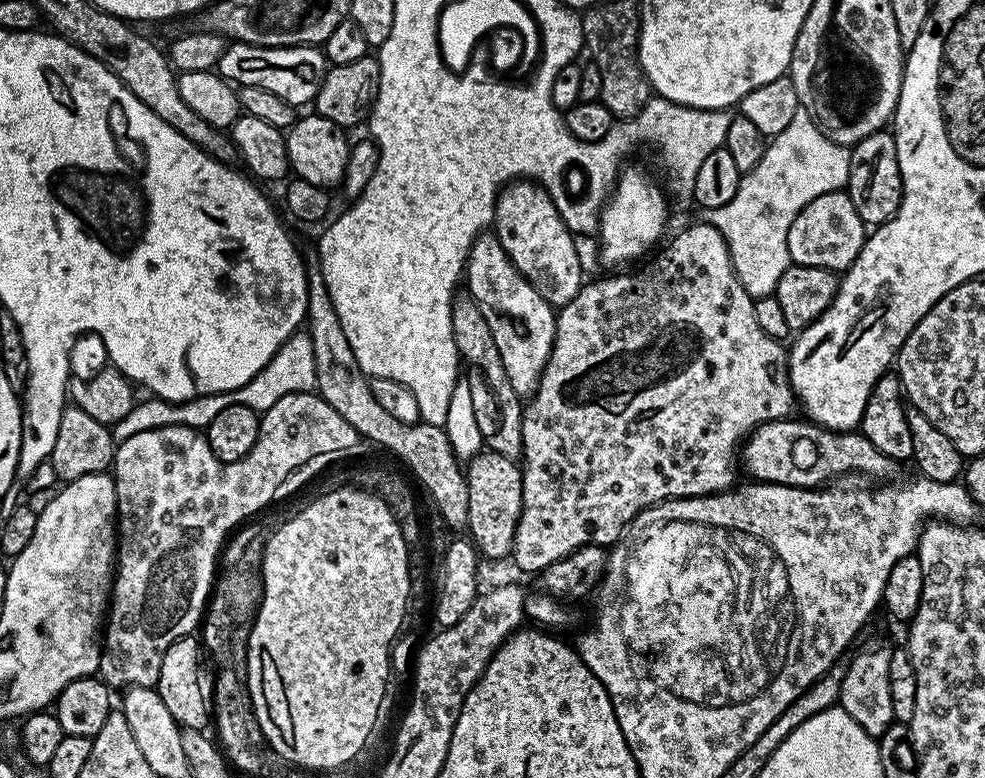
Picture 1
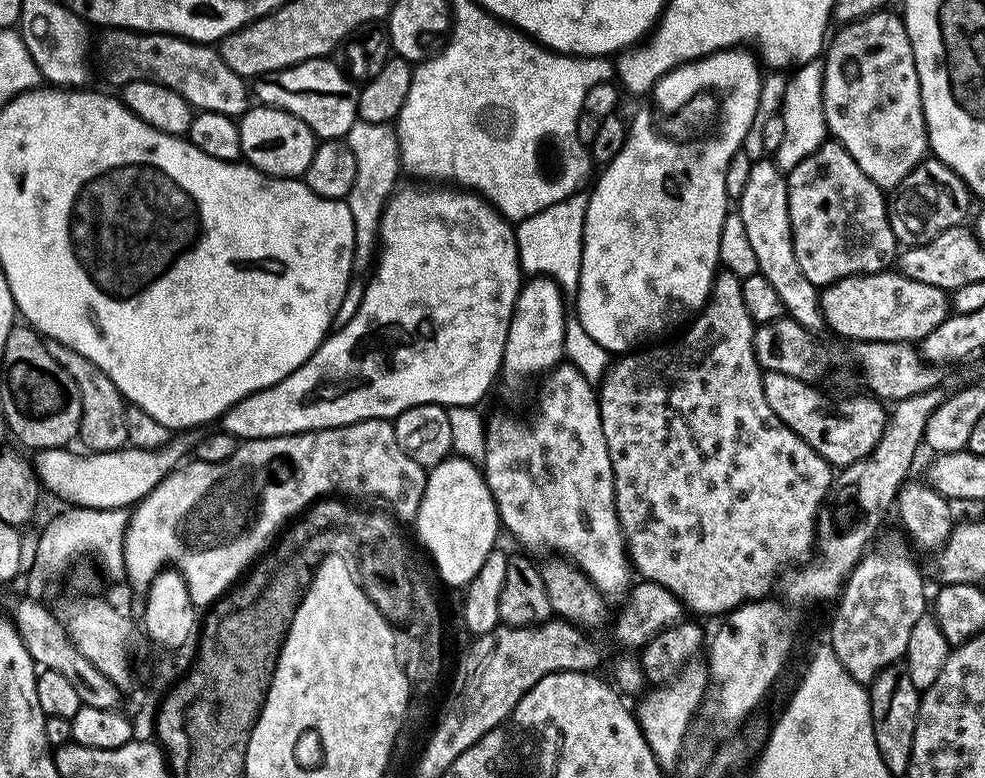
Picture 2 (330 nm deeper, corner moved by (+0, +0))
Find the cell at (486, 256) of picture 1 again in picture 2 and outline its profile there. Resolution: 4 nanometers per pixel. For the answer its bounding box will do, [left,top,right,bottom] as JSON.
[482,362,634,597]

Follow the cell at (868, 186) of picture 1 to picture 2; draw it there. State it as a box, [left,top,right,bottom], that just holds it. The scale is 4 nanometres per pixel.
[887,158,968,245]

